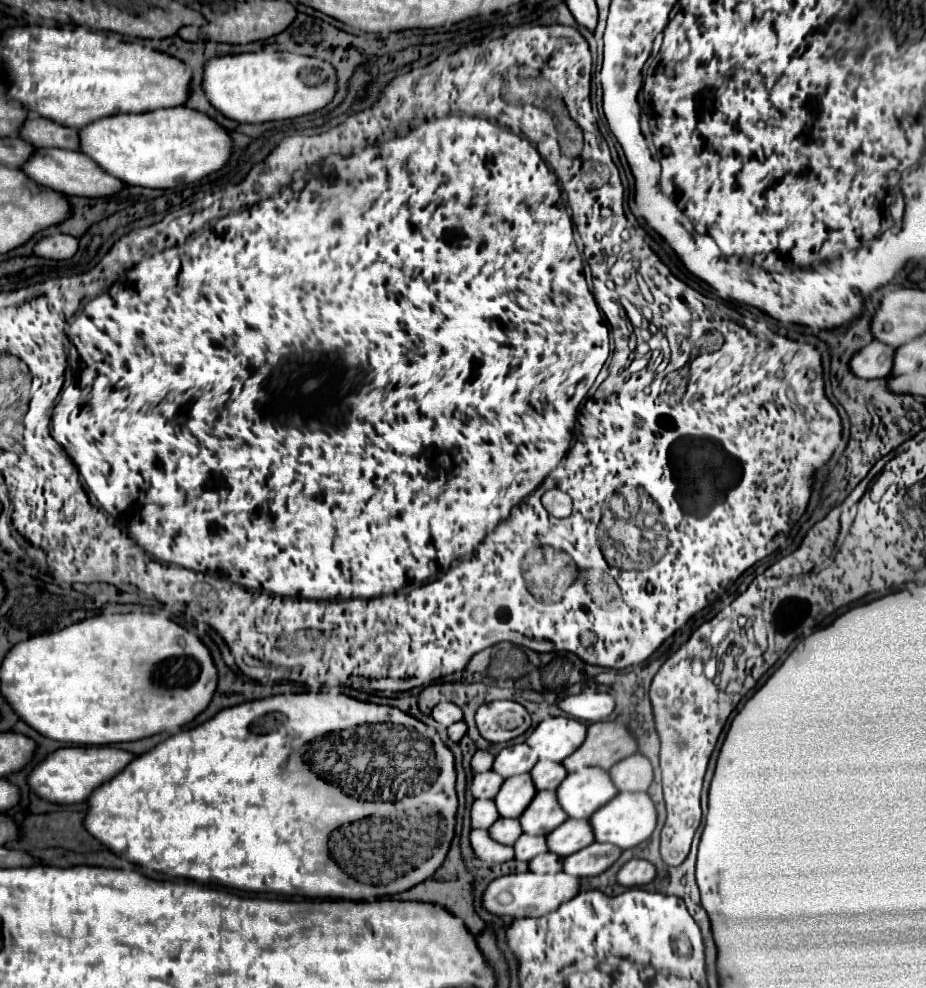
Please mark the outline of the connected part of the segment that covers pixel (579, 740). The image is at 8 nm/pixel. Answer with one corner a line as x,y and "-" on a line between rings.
548,717
532,731
526,743
540,759
560,763
584,743
586,731
588,725
572,717

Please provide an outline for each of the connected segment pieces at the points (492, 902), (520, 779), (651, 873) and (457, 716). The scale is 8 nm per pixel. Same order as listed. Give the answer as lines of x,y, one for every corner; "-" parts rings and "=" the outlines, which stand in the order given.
564,871
536,875
528,873
514,873
494,879
488,889
484,891
484,907
494,915
512,915
512,917
542,917
560,907
560,903
570,901
580,893
580,877
572,877
=
522,773
504,781
494,803
500,817
520,817
524,809
536,795
536,785
532,785
530,773
=
632,859
618,871
618,883
626,887
640,887
656,879
656,867
644,859
=
444,701
444,703
438,703
438,705
432,709
432,717
434,717
438,723
442,723
444,727
450,727
452,723
460,721
460,719
464,717
464,713
462,713
462,709
460,709
458,705
454,705
454,703
450,703
450,701

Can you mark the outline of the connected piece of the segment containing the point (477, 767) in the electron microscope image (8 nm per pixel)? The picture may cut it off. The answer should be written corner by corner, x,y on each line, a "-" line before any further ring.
476,751
476,755
472,757
472,769
476,773
488,771
492,769
492,761
494,761
494,755
490,751

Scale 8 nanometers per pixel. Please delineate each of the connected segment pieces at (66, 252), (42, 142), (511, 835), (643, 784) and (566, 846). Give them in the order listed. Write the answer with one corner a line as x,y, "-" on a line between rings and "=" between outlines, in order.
62,233
44,237
34,247
36,255
40,255
44,259
56,259
56,261
70,259
70,257
74,257
76,251
78,251
78,239
74,239
70,235
62,235
=
30,117
24,123
20,137
36,147
60,147
60,149
72,149
72,151
80,149
78,129
64,127
44,117
=
498,819
490,827
490,835
492,835
492,839
496,839
504,845
514,845
516,839
522,835
520,821
518,819
=
634,753
618,761
610,769
610,777
620,791
646,791
654,779
654,771
648,757
=
568,819
548,835
548,849
560,857
568,857
592,843
592,825
588,825
588,819

